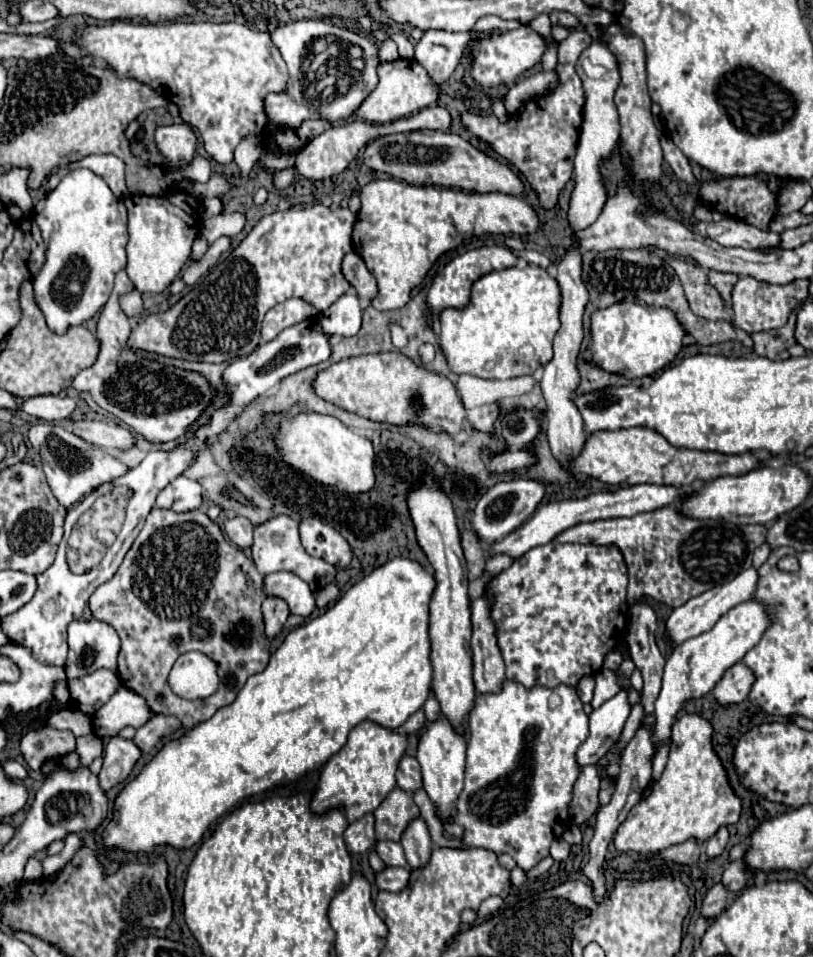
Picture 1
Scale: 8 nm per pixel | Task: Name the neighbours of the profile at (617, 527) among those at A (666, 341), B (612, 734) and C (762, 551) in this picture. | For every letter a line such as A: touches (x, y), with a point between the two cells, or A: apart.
A: apart
B: apart
C: touches (753, 551)

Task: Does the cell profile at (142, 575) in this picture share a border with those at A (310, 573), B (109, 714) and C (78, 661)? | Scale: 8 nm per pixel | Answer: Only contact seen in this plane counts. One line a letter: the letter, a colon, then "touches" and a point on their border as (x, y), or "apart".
A: touches (255, 566)
B: touches (140, 695)
C: touches (118, 636)

